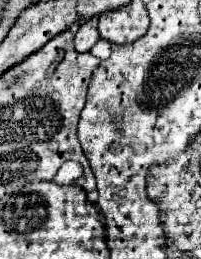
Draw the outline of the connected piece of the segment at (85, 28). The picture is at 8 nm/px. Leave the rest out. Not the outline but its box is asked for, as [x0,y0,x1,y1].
[75,18,99,52]

